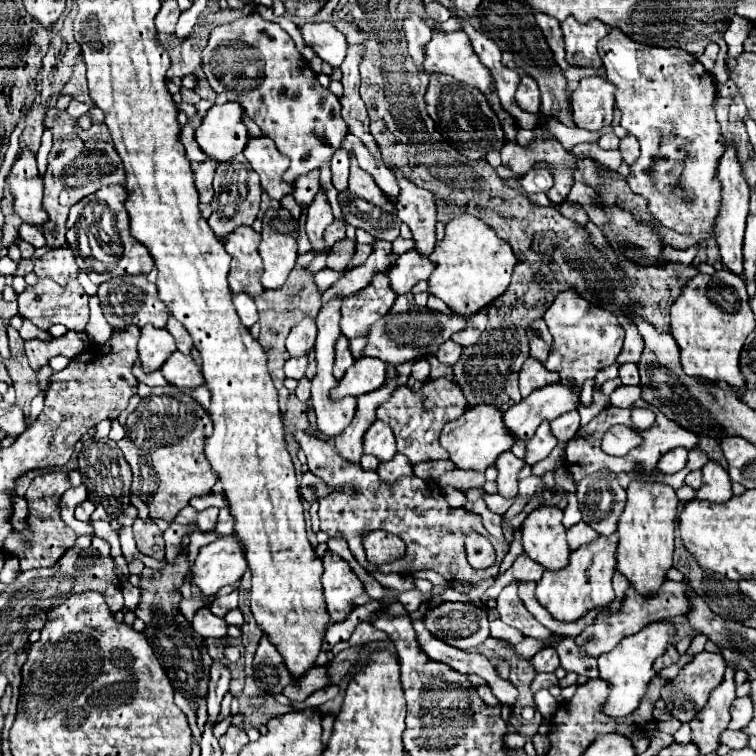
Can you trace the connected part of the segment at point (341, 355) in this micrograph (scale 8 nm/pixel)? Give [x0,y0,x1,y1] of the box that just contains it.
[334,336,354,380]

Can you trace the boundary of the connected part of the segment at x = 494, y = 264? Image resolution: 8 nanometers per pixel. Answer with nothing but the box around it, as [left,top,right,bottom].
[428,214,516,316]

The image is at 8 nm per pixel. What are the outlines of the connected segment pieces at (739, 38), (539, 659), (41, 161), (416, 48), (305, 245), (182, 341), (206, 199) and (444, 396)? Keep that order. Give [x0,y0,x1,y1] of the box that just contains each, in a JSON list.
[[723,16,752,58],[531,647,560,673],[36,128,52,179],[404,14,432,66],[298,208,312,254],[166,316,192,354],[191,160,220,209],[378,378,468,464]]

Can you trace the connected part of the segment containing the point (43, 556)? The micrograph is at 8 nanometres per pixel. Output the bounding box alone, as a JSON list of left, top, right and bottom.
[4,472,76,570]

